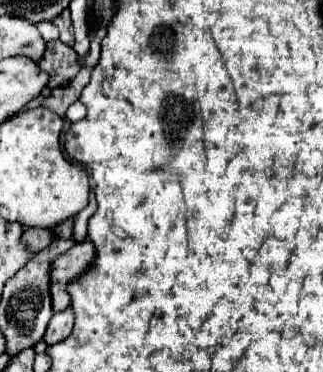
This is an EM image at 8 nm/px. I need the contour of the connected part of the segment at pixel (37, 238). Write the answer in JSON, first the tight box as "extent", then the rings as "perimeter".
{"extent":[23,227,55,253],"perimeter":[[[25,227],[23,231],[23,241],[31,247],[33,253],[41,251],[43,247],[47,247],[47,243],[51,243],[51,239],[55,237],[55,231],[49,227]]]}

